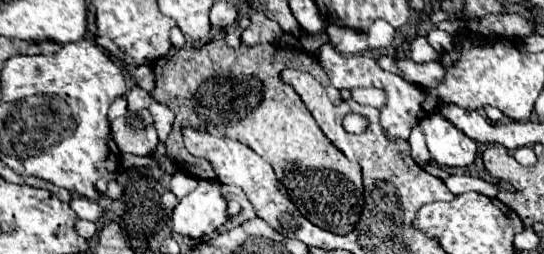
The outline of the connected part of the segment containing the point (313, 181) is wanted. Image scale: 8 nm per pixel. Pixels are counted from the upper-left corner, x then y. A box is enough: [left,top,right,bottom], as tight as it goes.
[151,40,363,234]

